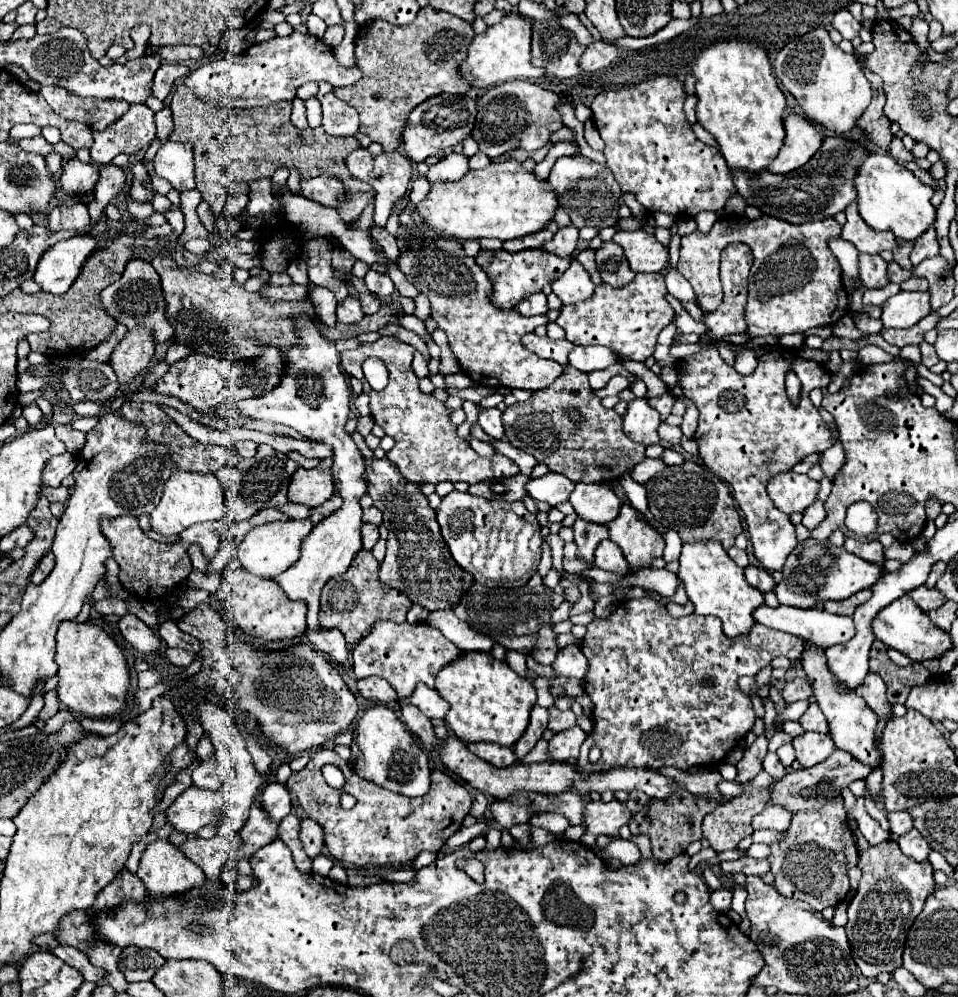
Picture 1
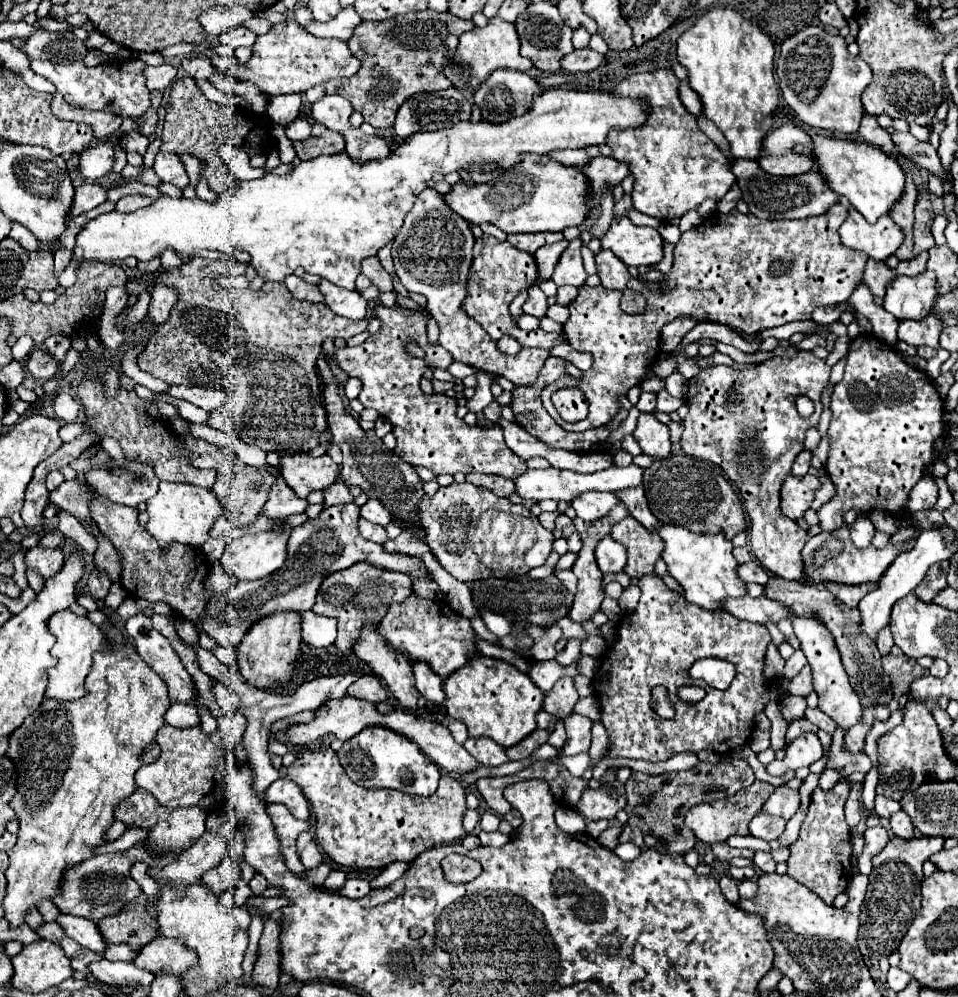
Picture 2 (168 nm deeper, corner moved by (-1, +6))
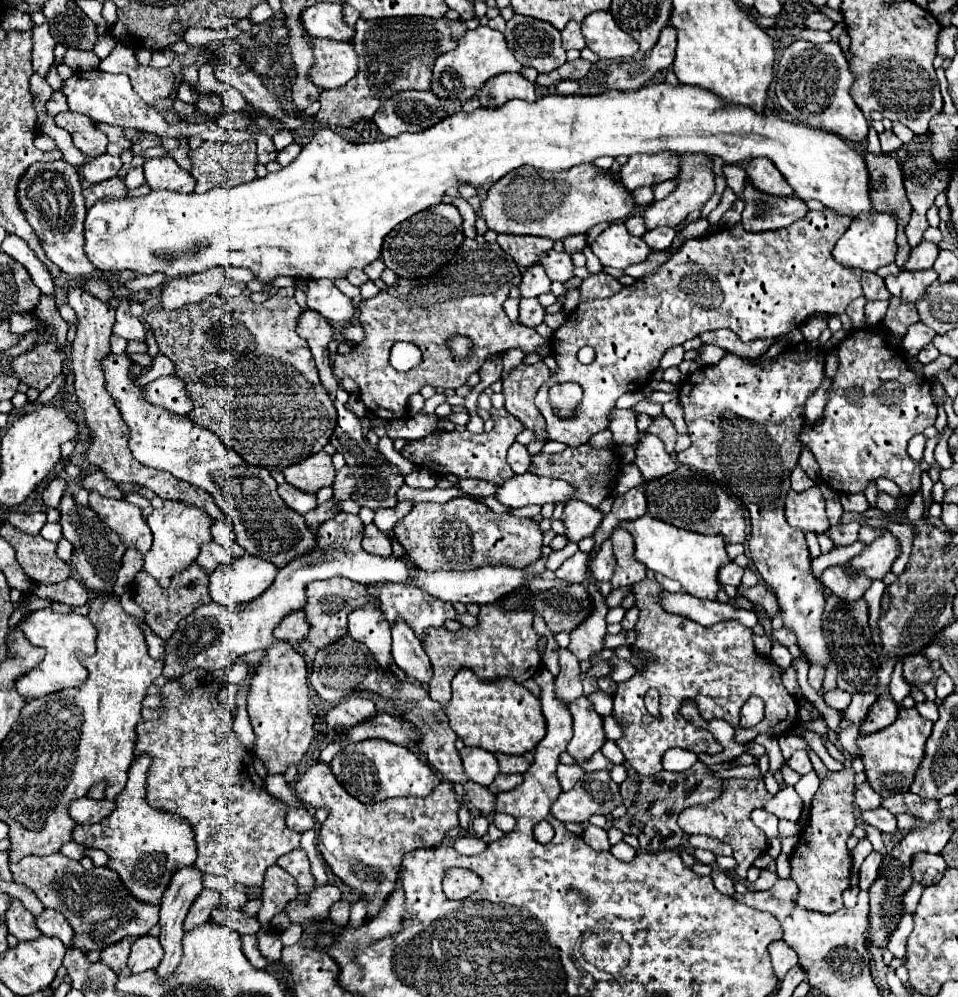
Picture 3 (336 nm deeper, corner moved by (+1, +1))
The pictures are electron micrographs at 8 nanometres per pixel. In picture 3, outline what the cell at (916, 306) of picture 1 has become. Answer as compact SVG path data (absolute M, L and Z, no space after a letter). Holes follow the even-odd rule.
M901 269L899 275L889 275L885 277L885 285L891 295L915 303L917 299L923 297L925 289L937 279L937 273L933 269L925 271L905 271Z

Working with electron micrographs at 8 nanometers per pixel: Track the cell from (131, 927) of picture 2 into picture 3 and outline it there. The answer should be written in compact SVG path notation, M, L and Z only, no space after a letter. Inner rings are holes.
M127 937L127 939L123 939L123 941L119 941L119 943L111 945L111 947L105 947L105 949L101 951L99 963L107 965L109 969L113 969L113 971L115 971L117 975L121 975L121 977L131 975L131 971L129 971L129 967L127 967L127 957L129 957L129 949L131 949L131 943L133 943L133 941L135 941L133 937Z

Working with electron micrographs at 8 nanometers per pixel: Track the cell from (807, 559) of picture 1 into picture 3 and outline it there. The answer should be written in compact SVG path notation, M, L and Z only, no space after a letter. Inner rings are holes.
M889 529L881 531L881 535L865 545L865 549L851 559L849 567L855 573L863 573L869 579L883 579L889 571L897 555L901 553L901 545L897 537L891 535Z

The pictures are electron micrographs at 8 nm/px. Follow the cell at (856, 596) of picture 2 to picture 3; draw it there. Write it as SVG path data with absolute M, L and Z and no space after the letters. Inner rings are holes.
M841 565L827 567L821 575L821 583L837 597L845 601L857 601L869 589L871 579L861 579L861 575L845 575Z

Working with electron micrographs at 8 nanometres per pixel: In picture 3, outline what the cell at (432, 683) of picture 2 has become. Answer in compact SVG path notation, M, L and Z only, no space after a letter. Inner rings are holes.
M397 619L397 623L391 625L391 637L393 637L393 659L397 667L409 679L417 683L427 683L433 675L431 663L413 629L403 619Z

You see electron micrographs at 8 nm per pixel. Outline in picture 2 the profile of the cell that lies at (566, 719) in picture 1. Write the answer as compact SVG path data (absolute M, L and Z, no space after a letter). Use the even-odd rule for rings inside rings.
M561 678L547 694L545 694L545 702L543 702L543 708L549 712L549 714L555 714L559 718L567 718L573 714L573 708L577 704L579 696L577 696L577 690L573 686L573 680L571 678Z

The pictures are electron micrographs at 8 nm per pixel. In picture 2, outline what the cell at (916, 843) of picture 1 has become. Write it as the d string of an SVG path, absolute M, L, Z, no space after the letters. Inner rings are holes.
M897 812L891 816L891 828L893 834L899 838L911 838L915 832L915 828L911 826L911 818L907 818L905 812Z

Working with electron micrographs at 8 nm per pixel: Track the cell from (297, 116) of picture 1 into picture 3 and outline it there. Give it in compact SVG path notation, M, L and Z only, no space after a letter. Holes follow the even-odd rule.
M291 143L289 147L285 147L283 151L279 151L279 157L277 157L277 163L281 165L281 167L285 167L285 165L289 165L297 155L299 155L299 151L301 151L301 147L297 145L297 143Z

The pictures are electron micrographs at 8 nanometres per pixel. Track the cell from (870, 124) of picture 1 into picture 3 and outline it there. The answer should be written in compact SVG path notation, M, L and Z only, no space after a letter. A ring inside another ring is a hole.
M865 155L865 165L871 179L871 205L875 211L885 211L897 221L897 257L895 265L903 269L909 259L911 247L905 237L905 227L911 217L911 205L903 187L901 165L893 155Z

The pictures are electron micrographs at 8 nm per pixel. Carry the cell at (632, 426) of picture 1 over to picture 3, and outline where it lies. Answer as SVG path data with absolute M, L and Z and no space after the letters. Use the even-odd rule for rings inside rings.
M643 433L637 445L635 465L639 467L645 483L659 479L663 475L669 475L677 469L677 463L671 459L669 453L665 453L661 439L655 435L647 435L647 433Z

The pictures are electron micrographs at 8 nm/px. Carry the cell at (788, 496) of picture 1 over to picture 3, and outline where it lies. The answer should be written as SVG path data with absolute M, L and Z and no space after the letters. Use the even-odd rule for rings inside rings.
M811 487L805 493L787 493L785 499L785 515L791 527L801 531L823 533L829 529L829 519L825 515L825 499L819 487Z

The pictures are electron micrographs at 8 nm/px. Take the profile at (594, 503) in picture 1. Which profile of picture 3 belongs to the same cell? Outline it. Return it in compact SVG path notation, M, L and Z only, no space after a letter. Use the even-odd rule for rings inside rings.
M571 499L569 503L565 503L561 521L565 525L565 537L571 543L579 543L585 537L591 537L593 531L599 527L603 519L603 513L583 501L575 501Z

